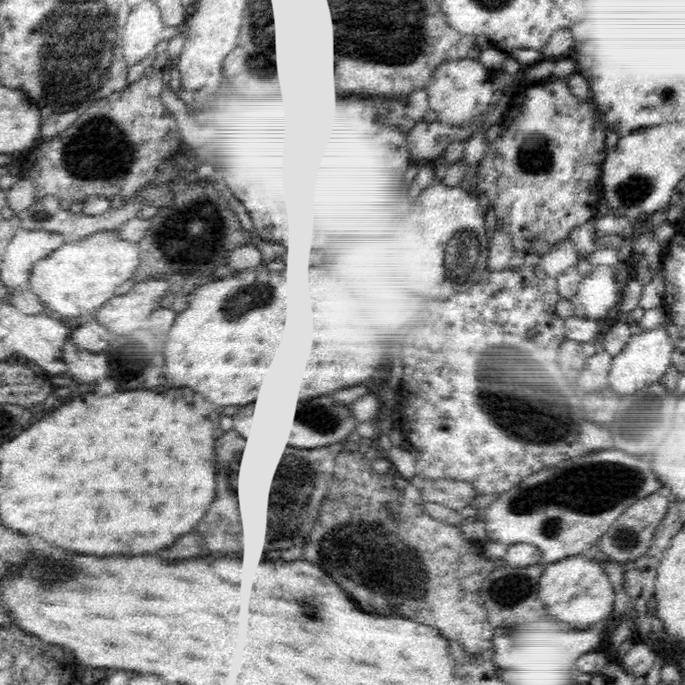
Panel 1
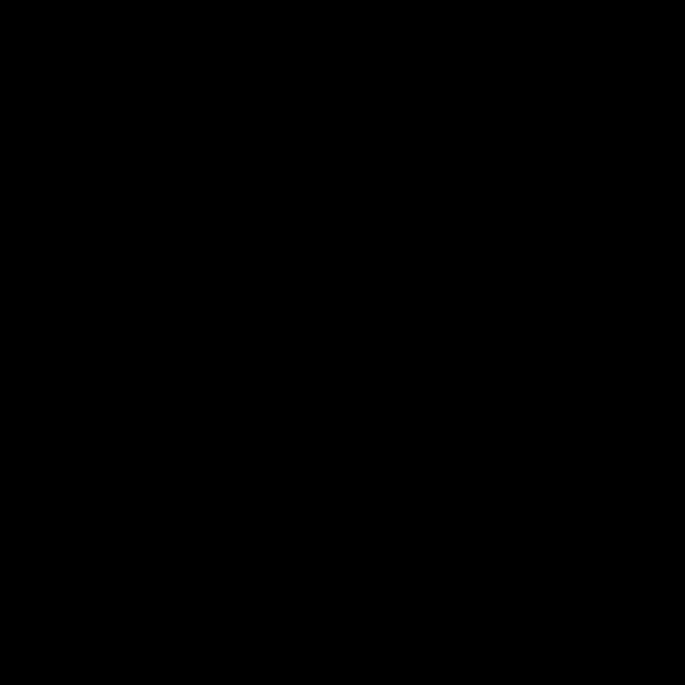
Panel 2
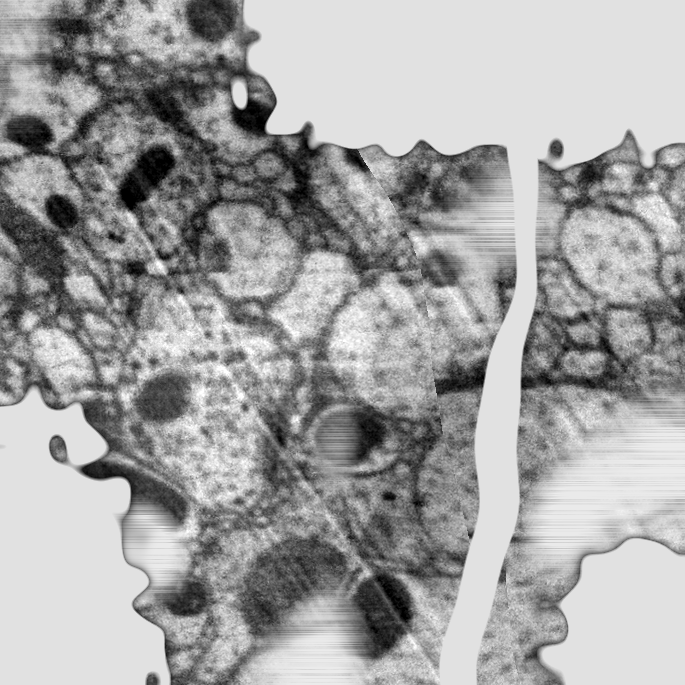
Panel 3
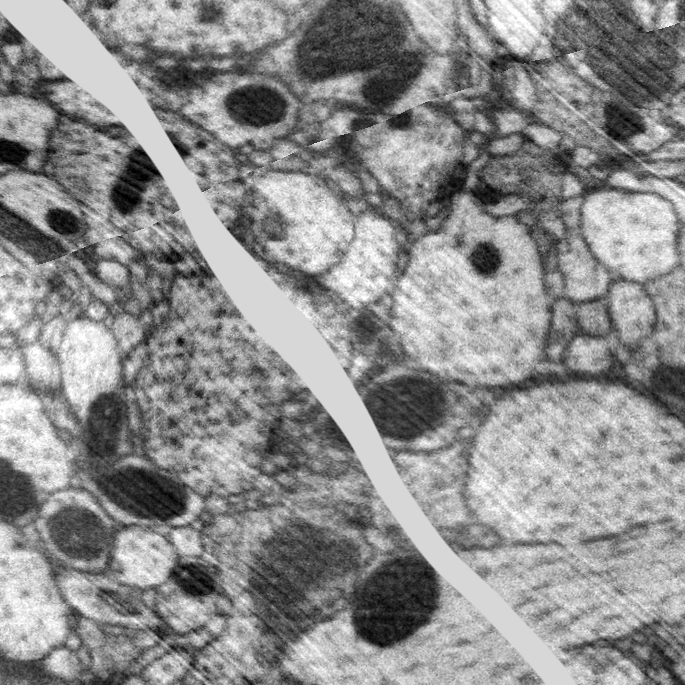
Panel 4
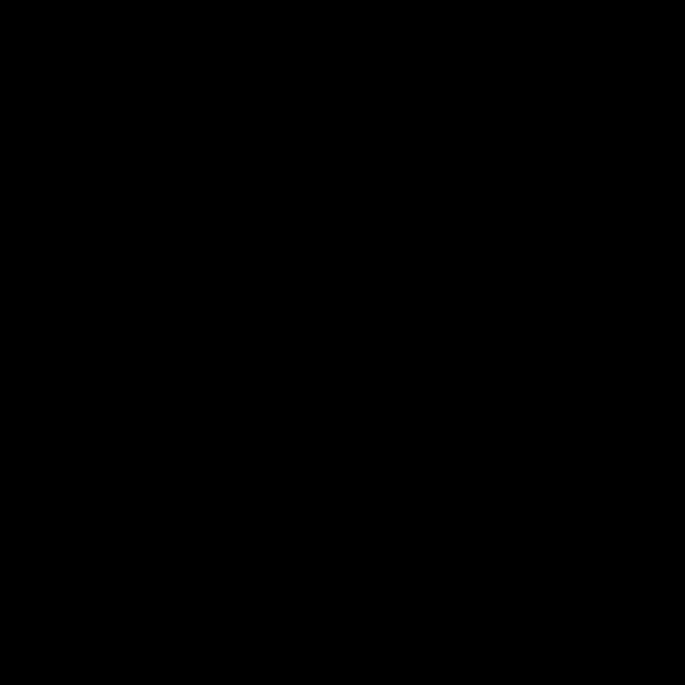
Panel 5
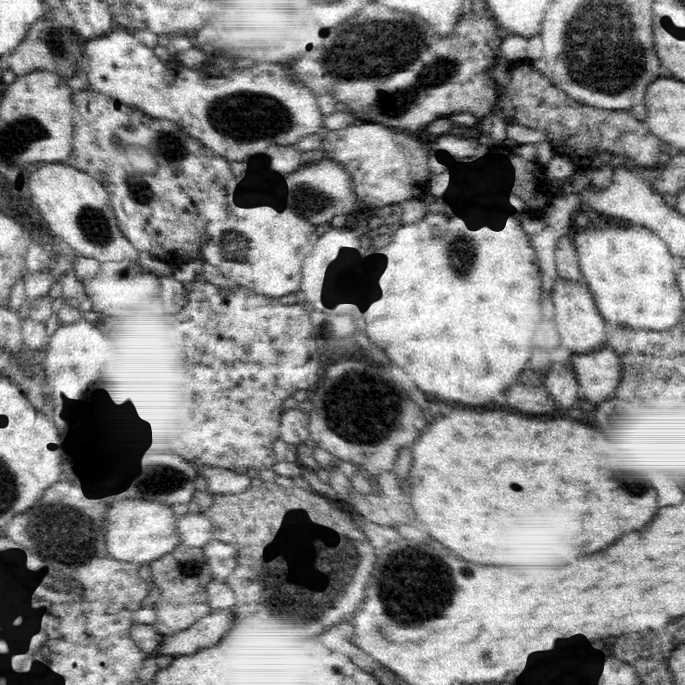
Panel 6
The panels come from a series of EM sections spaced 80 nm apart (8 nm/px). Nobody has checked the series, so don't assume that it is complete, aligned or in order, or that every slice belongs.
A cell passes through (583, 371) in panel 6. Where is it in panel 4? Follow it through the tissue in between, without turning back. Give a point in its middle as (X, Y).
(632, 310)

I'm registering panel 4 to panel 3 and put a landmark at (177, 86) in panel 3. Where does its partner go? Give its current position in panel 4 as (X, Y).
(174, 80)

